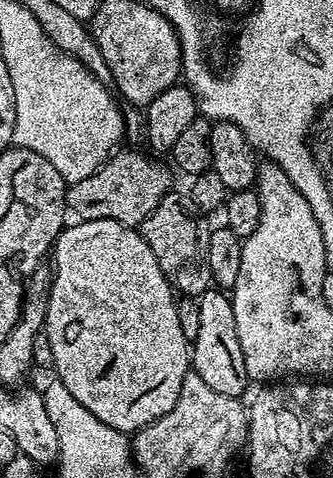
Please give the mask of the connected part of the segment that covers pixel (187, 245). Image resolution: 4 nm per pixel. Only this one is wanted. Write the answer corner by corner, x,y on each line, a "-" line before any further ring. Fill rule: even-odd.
171,193
152,209
140,228
144,241
148,241
148,249
156,253
156,261
160,261
160,269
164,269
164,277
182,297
197,297
212,287
208,269
208,237
212,227
202,219
205,219
203,212
189,194

